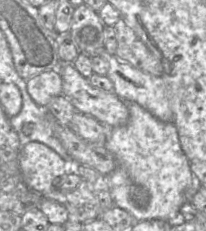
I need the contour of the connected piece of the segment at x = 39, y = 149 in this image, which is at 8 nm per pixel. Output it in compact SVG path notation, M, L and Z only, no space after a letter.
M38 142L21 148L19 166L26 185L40 196L56 190L54 180L75 170L73 162L64 161L54 150Z

